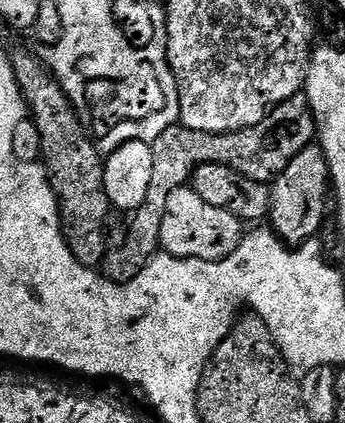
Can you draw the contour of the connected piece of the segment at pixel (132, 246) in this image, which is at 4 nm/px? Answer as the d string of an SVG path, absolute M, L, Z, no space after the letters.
M301 93L273 108L263 121L259 121L259 125L251 125L242 131L203 133L172 125L165 132L159 133L158 139L151 144L153 160L147 198L128 220L129 239L123 241L120 249L106 254L99 268L100 274L113 283L126 283L139 277L139 273L151 262L153 256L158 254L167 197L175 189L186 186L199 165L218 163L243 173L243 177L251 177L269 185L287 169L297 153L314 142L316 134L317 123L313 119L313 112L309 110L309 100Z

